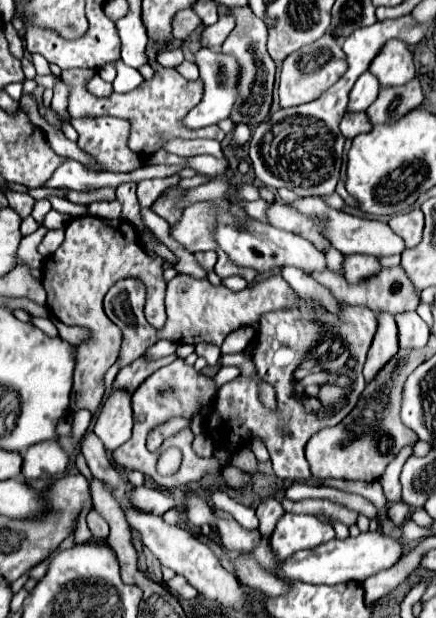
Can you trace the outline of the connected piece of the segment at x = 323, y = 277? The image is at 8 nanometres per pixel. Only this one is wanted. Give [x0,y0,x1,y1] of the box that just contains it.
[313,267,419,315]

